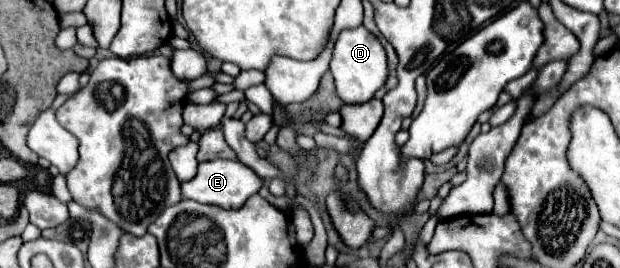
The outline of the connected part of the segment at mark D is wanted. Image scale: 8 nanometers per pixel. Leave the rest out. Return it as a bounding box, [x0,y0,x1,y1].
[329,28,387,104]

